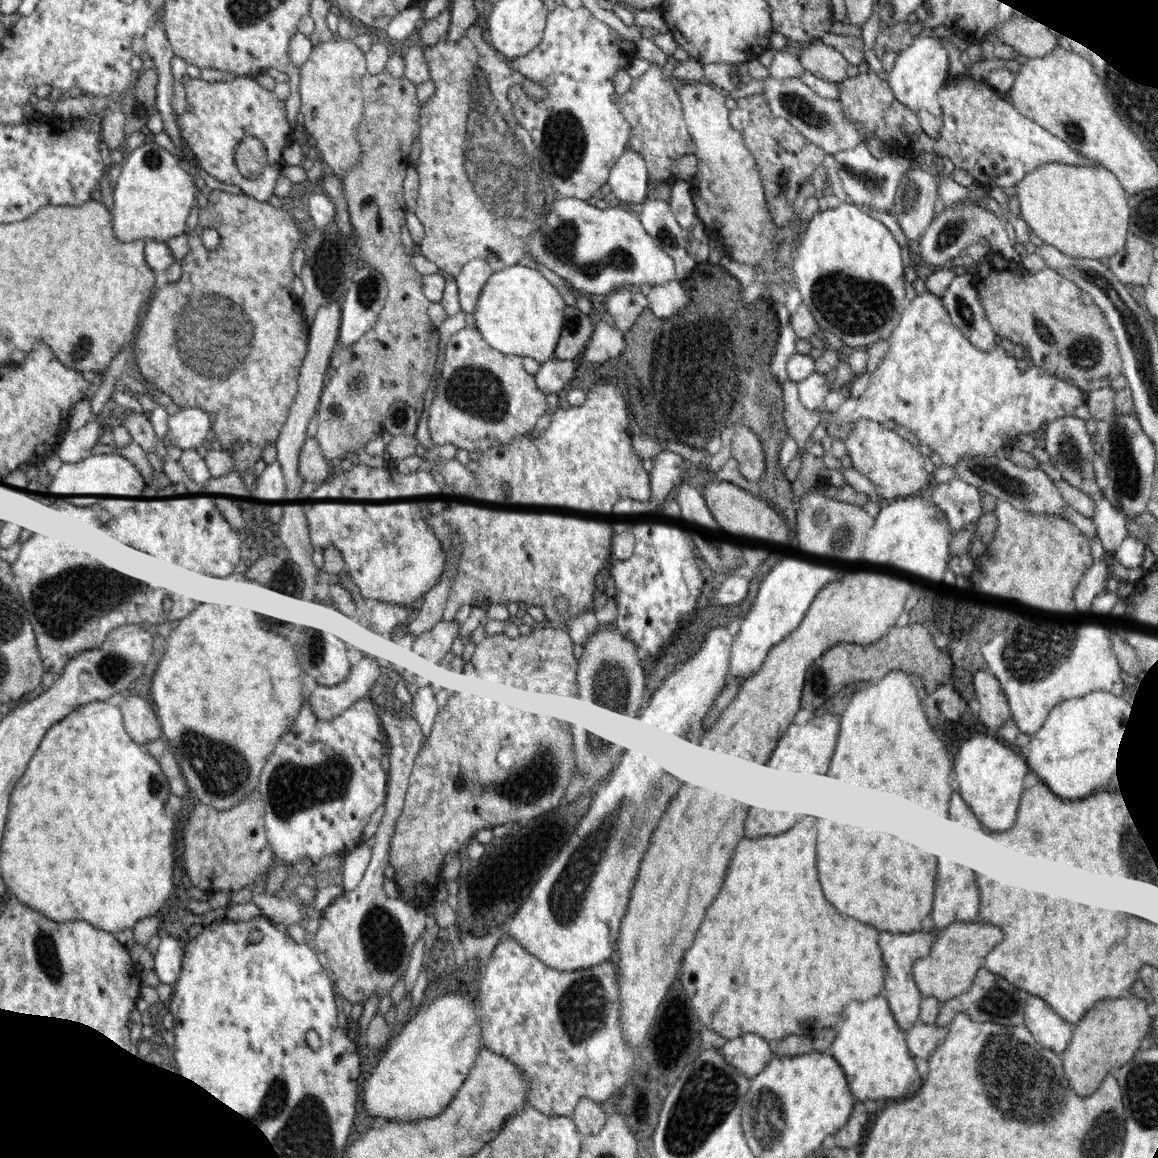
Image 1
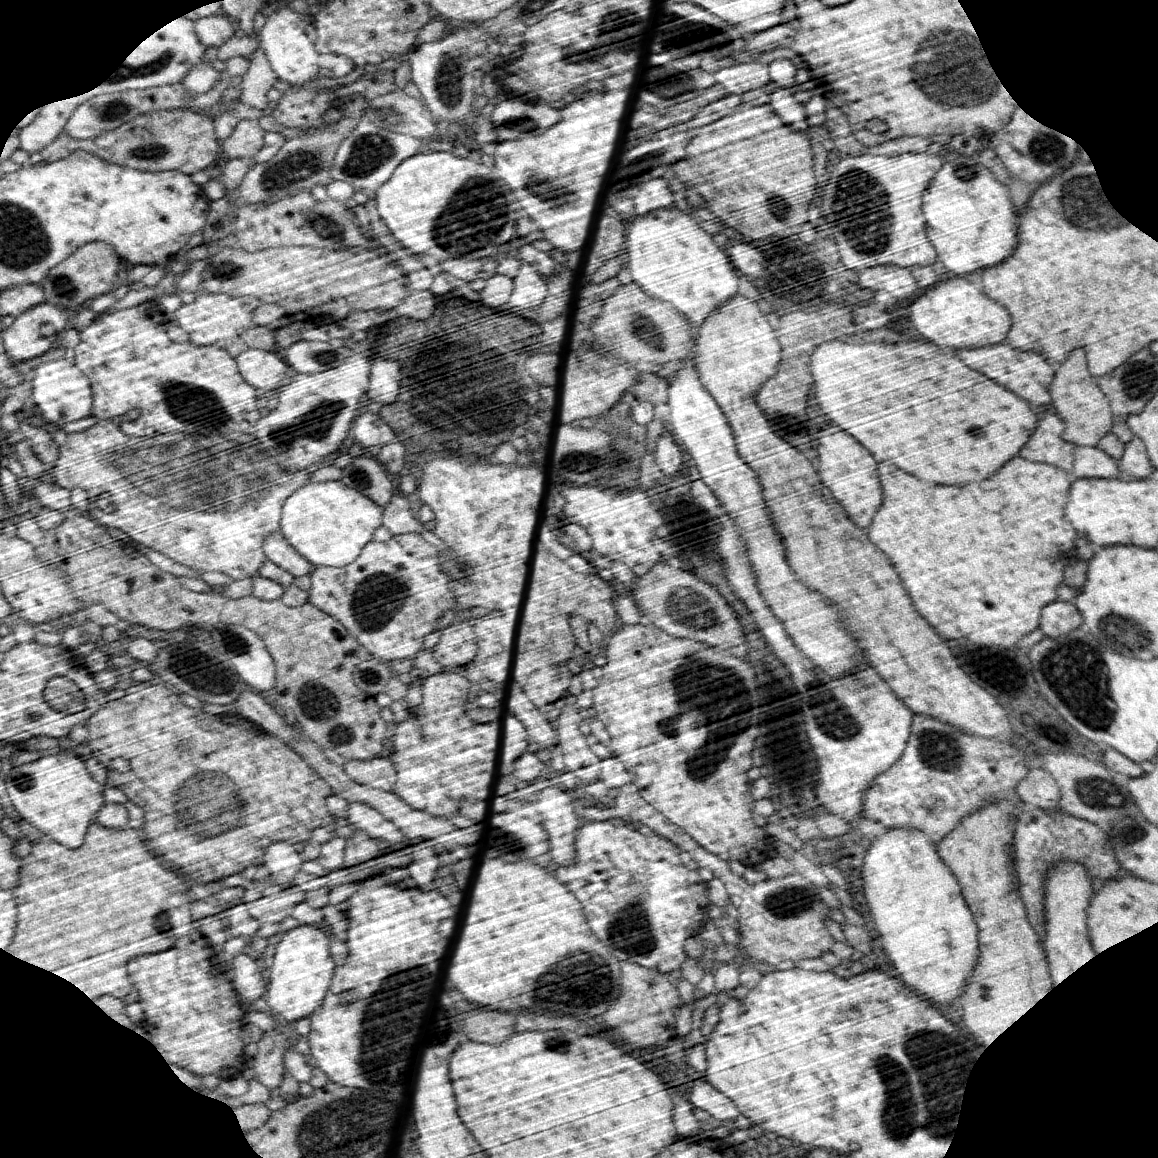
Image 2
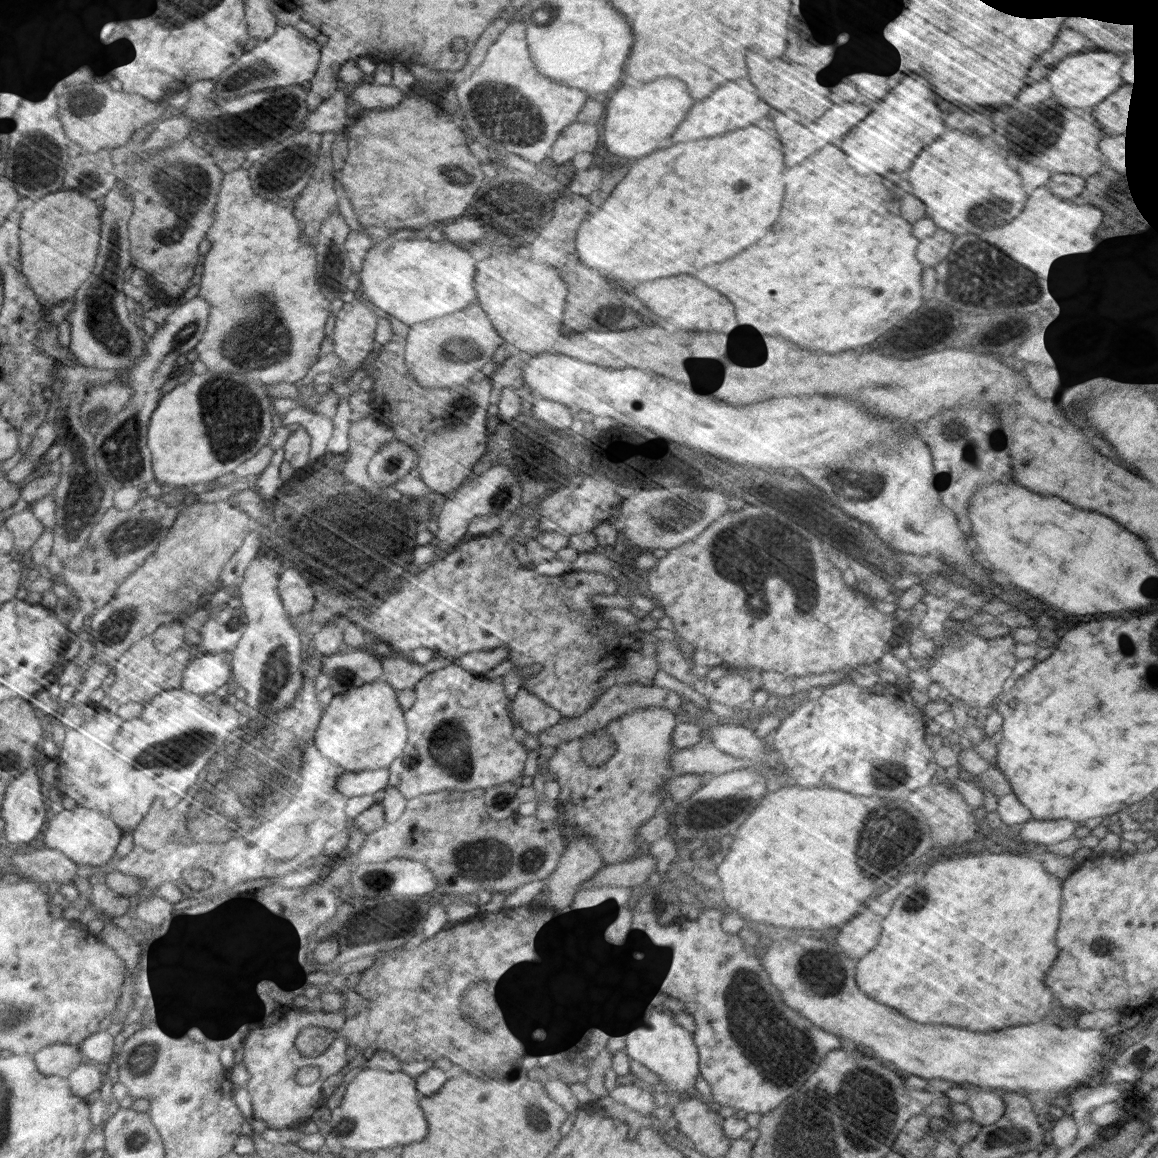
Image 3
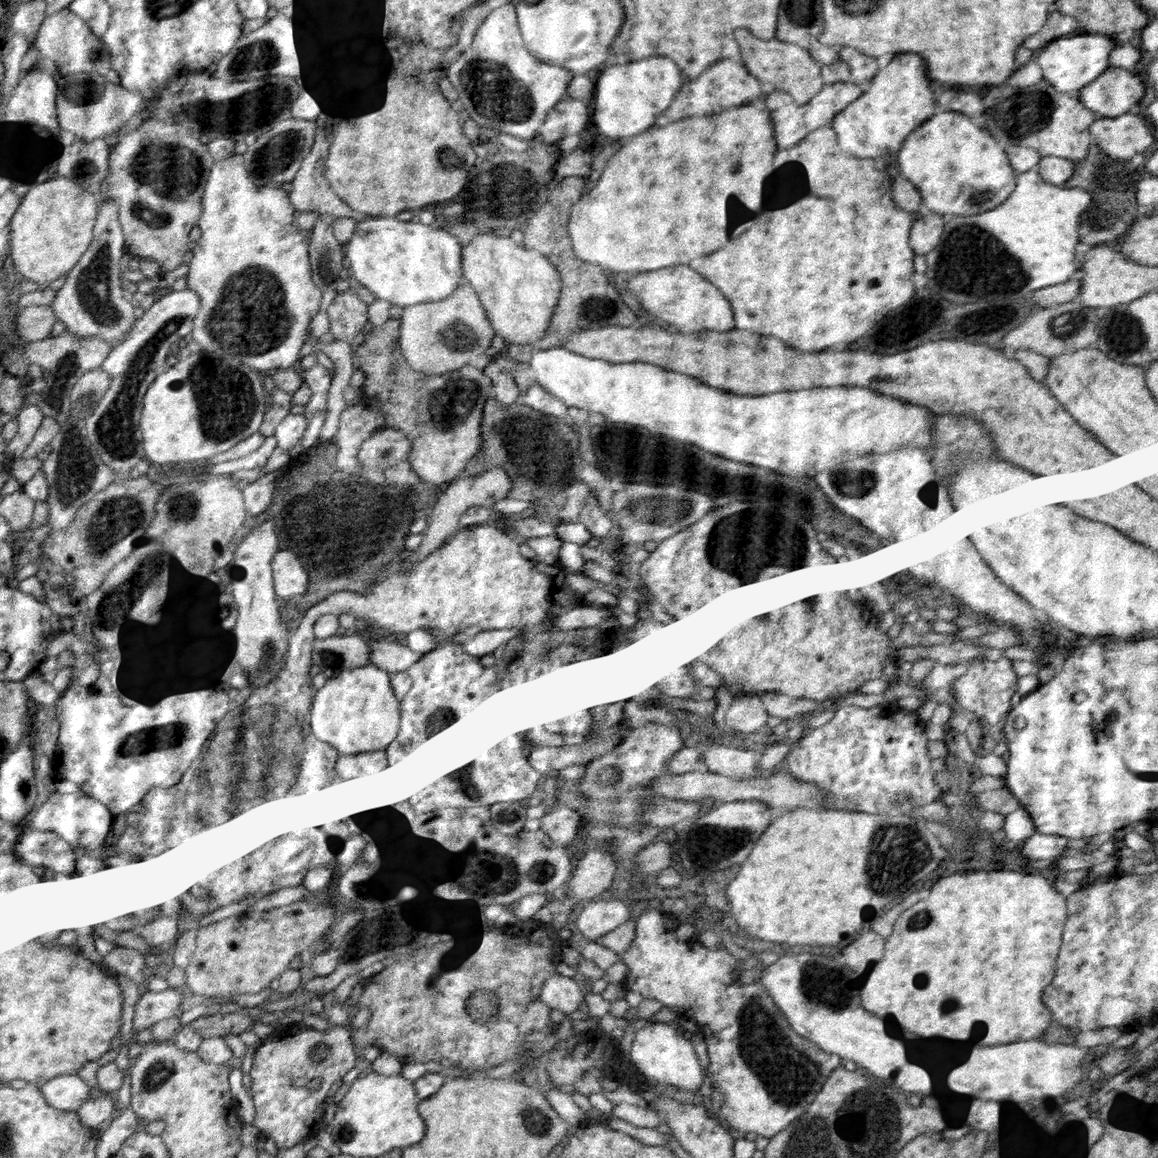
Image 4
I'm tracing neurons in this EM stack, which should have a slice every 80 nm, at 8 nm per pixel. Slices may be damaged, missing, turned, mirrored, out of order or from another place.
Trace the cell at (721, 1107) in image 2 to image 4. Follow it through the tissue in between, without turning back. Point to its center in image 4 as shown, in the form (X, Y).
(1047, 848)

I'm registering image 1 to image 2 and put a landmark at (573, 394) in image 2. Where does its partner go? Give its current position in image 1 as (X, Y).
(747, 517)

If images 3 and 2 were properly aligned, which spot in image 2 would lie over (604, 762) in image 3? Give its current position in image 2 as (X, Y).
(474, 724)

